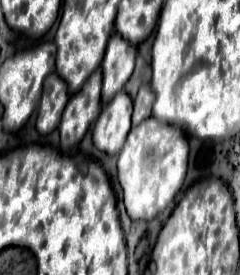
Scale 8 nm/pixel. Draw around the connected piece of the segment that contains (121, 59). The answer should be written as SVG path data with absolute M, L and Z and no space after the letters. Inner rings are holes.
M119 34L111 36L105 58L101 62L101 70L103 70L101 100L103 100L103 104L107 104L117 92L123 90L125 82L129 80L129 76L133 72L135 54L137 54L137 50L131 42L121 38Z

